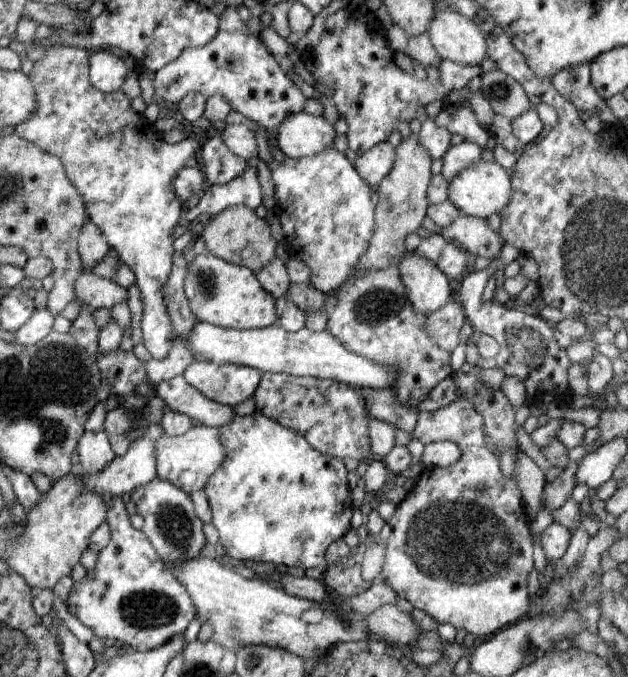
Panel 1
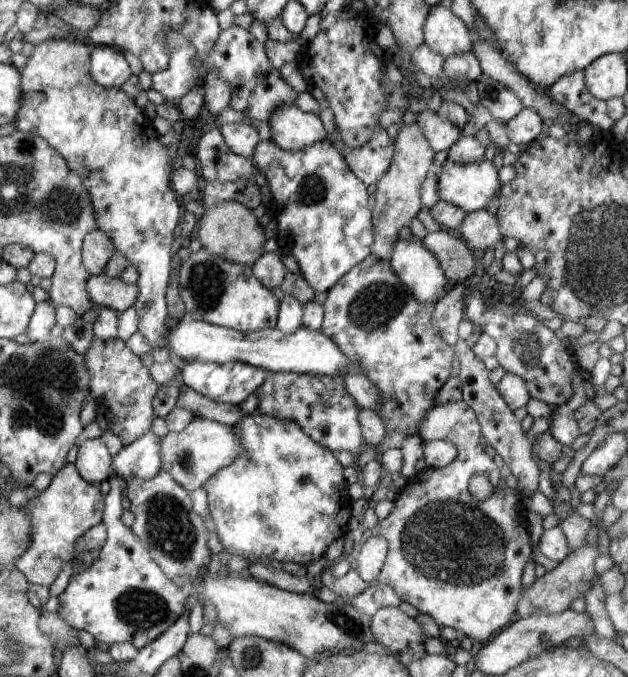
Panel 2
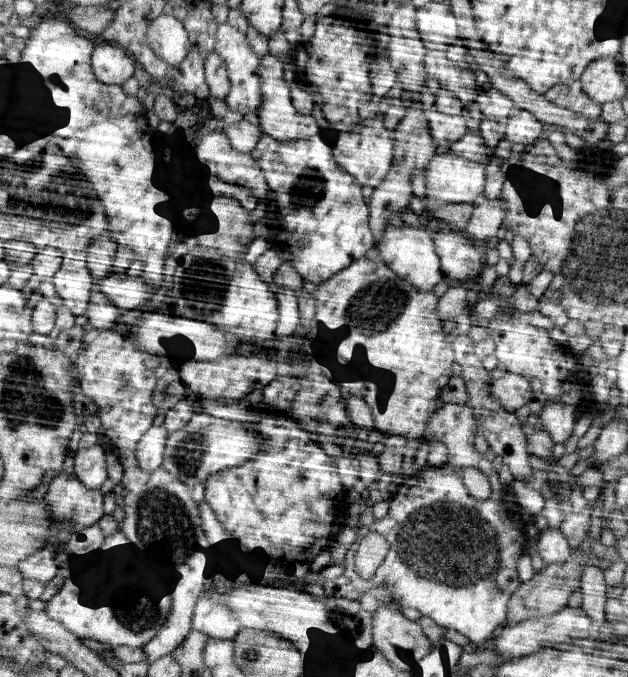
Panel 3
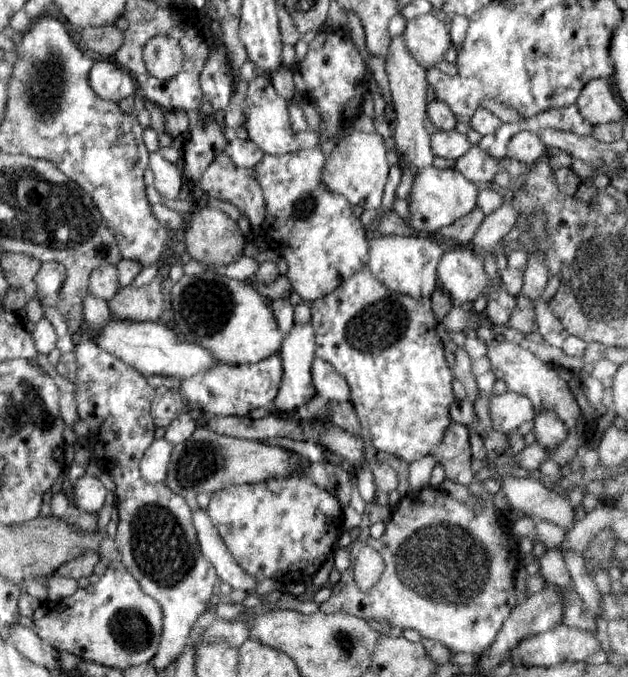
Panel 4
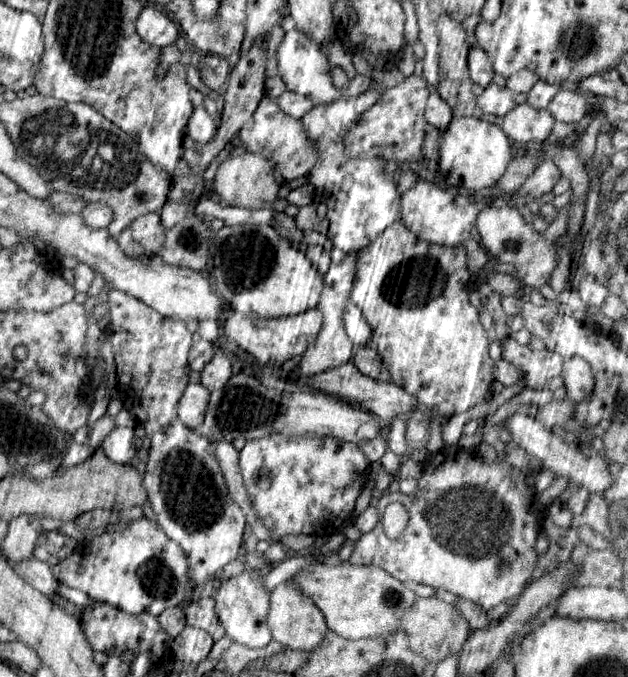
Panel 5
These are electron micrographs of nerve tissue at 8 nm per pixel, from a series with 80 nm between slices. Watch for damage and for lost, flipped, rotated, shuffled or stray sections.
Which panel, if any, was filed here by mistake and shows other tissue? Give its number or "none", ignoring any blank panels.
none

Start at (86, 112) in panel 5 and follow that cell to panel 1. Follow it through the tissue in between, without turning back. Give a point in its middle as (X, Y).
(13, 193)

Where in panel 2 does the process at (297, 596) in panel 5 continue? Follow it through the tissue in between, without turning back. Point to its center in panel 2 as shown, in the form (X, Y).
(267, 665)

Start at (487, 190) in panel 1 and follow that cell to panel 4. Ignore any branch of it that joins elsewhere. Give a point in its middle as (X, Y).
(439, 197)

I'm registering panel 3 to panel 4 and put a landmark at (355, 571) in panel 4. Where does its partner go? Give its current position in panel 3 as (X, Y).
(355, 552)

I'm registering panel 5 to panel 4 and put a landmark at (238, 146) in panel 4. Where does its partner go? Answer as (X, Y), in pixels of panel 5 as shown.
(282, 97)

